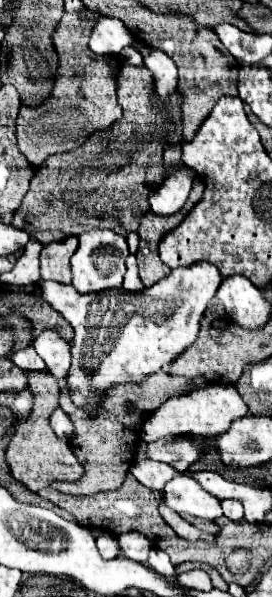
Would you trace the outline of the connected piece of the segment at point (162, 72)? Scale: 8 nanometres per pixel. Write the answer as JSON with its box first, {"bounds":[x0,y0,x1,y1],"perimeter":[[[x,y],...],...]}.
{"bounds":[132,41,178,101],"perimeter":[[[132,41],[132,47],[142,55],[144,65],[154,73],[160,101],[167,101],[170,93],[176,91],[176,85],[178,85],[178,71],[174,61],[162,51],[158,51],[156,47],[148,47],[140,41]]]}

